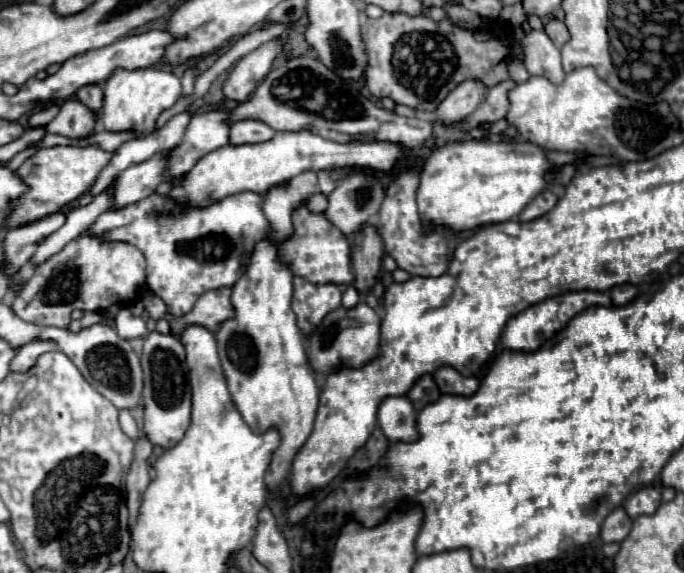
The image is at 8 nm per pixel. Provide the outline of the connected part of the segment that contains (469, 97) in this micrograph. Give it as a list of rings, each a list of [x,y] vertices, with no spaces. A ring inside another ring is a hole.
[[[466,79],[440,103],[436,113],[446,125],[452,125],[454,121],[468,117],[484,101],[484,97],[486,85],[480,79]]]

